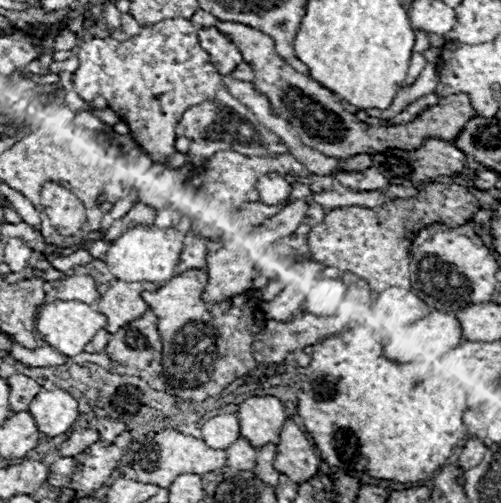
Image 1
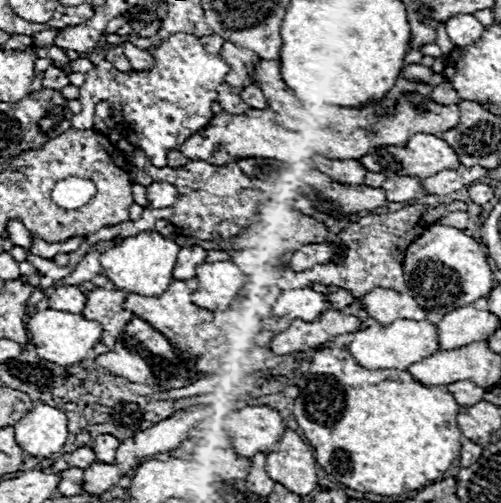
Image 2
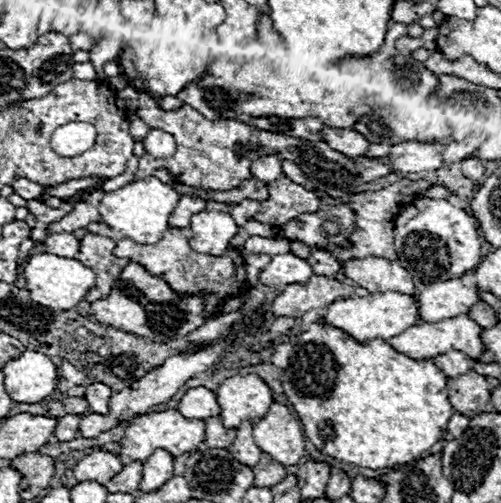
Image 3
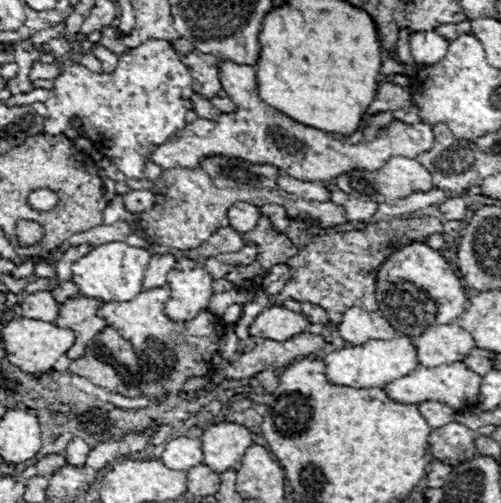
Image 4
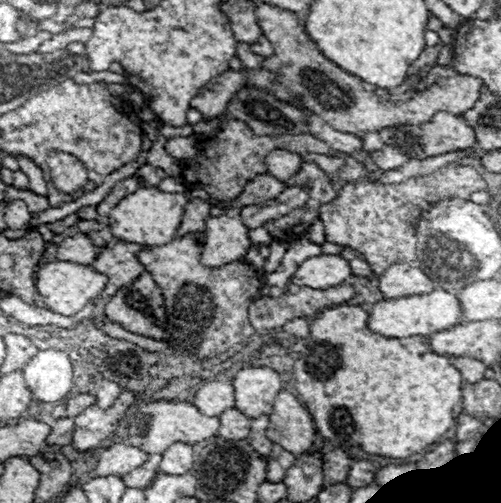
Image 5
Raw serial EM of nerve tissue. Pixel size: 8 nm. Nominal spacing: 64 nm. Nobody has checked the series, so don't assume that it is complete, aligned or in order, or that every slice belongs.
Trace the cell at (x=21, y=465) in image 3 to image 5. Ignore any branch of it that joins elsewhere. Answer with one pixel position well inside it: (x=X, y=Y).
(x=55, y=470)

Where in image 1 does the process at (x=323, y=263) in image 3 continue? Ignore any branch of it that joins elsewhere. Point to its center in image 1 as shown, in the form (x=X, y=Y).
(x=358, y=292)

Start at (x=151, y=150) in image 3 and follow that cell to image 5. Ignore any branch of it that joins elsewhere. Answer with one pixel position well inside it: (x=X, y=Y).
(x=180, y=148)

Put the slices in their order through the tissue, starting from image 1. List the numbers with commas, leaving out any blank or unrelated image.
1, 5, 4, 2, 3

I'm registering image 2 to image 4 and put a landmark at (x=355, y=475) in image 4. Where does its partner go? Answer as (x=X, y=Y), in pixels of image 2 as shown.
(x=387, y=456)

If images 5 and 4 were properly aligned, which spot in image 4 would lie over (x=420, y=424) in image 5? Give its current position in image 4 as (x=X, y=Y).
(x=391, y=471)

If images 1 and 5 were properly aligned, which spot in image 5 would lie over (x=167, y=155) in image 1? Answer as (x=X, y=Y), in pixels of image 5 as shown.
(x=182, y=125)

